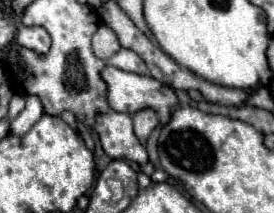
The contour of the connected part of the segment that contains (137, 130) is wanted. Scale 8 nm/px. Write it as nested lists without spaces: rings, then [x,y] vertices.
[[[144,108],[144,110],[138,110],[132,118],[134,118],[134,134],[140,138],[142,144],[146,144],[146,138],[150,136],[150,132],[160,122],[158,112],[152,108]]]

